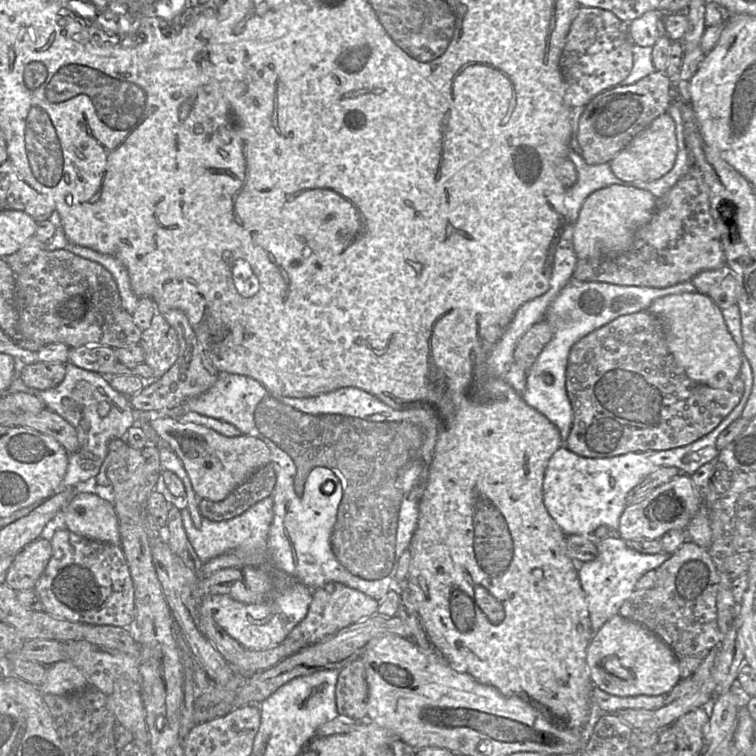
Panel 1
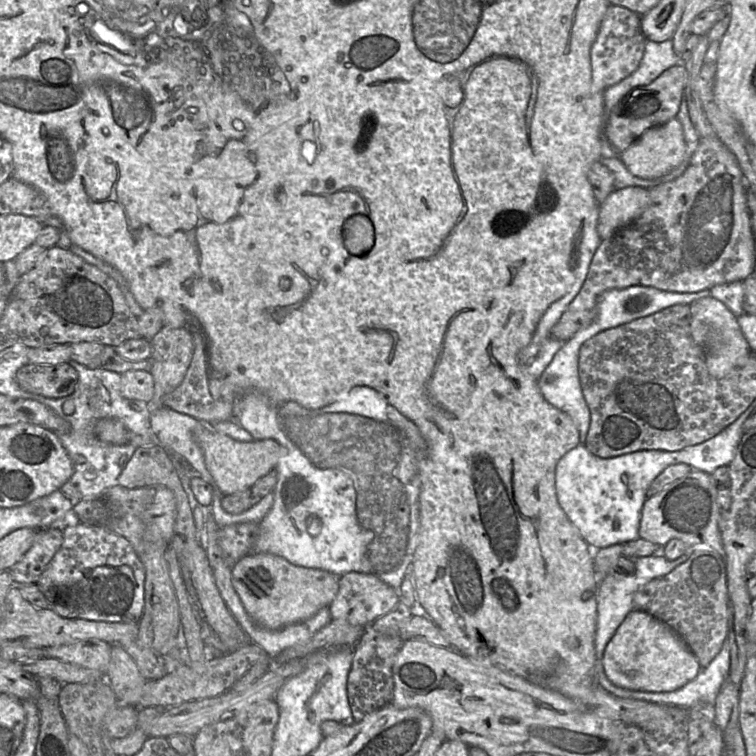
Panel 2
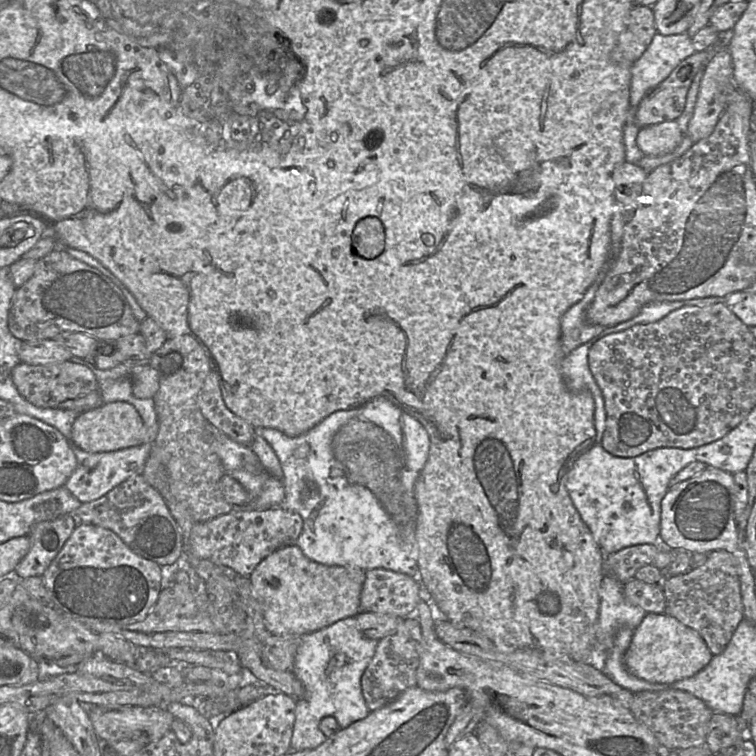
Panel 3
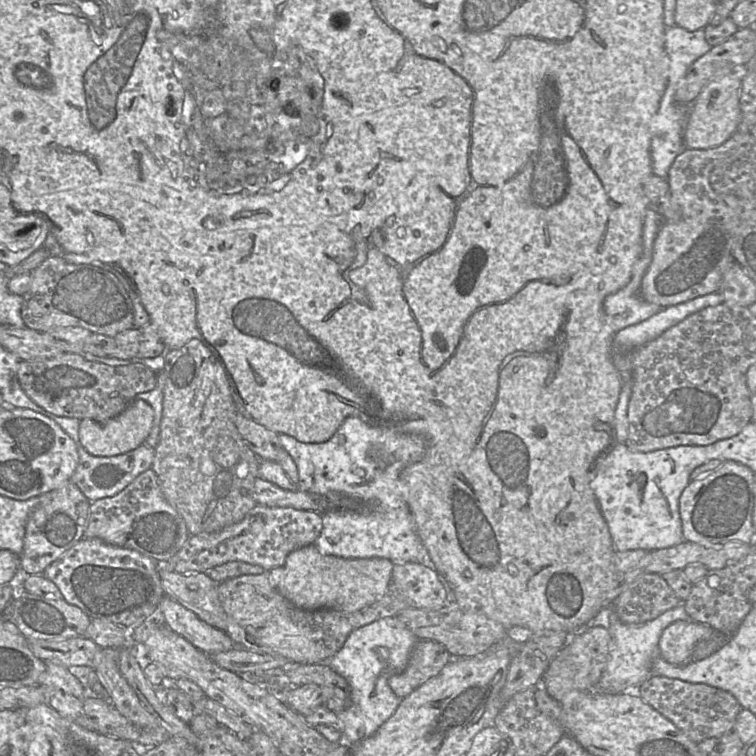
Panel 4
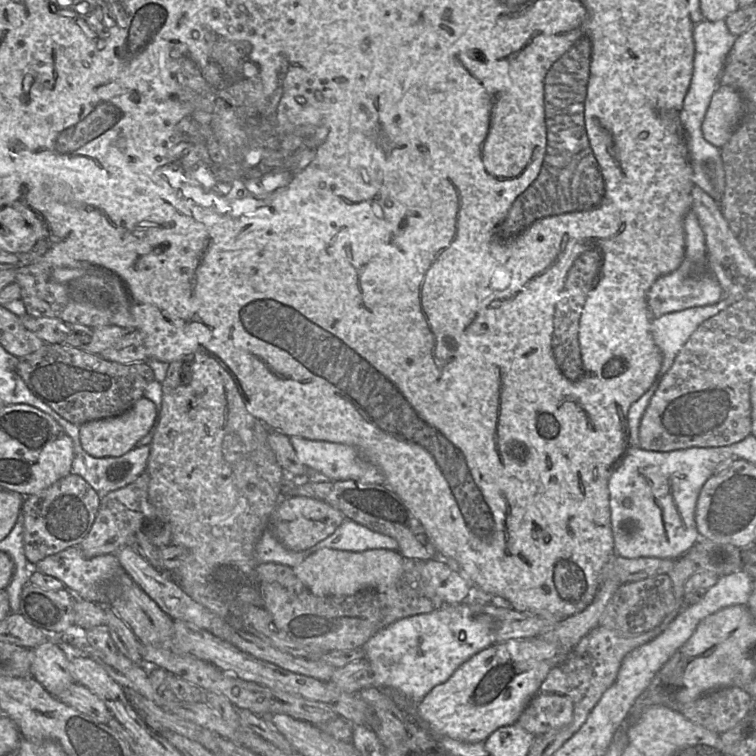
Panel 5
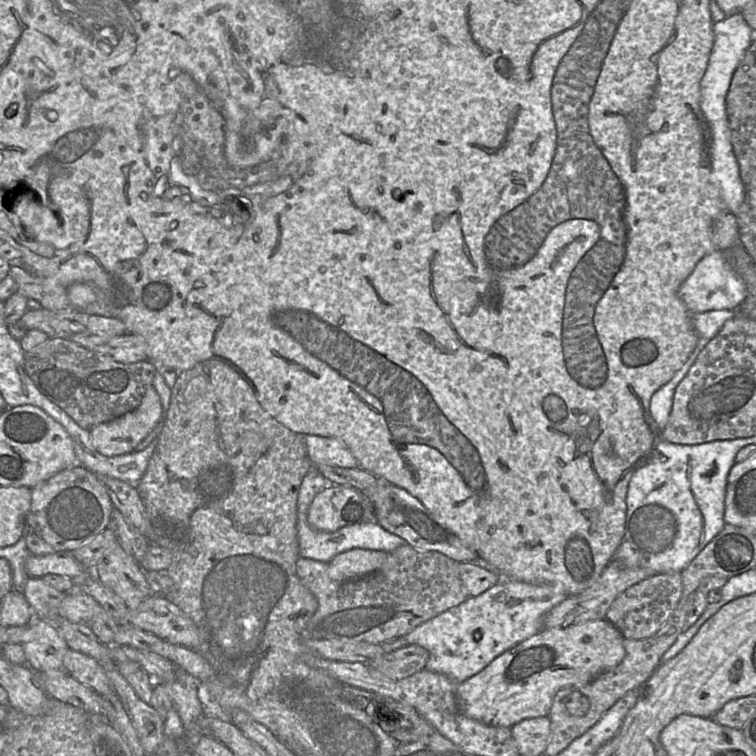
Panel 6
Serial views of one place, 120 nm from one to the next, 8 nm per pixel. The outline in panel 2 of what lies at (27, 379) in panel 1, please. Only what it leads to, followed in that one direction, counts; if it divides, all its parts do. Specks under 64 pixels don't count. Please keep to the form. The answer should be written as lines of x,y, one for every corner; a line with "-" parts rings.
28,363
16,373
16,381
24,391
55,399
71,396
76,390
78,379
78,373
70,363

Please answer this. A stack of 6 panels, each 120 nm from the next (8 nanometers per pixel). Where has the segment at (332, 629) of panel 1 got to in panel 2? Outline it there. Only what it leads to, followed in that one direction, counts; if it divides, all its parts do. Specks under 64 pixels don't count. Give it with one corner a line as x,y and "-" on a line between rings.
351,572
340,575
338,592
328,608
332,621
367,626
392,611
400,601
398,590
377,576

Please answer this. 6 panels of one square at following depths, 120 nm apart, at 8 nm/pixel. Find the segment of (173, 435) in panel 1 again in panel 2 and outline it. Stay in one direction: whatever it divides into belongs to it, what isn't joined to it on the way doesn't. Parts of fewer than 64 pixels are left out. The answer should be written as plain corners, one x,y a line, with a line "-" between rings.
207,424
197,427
194,436
202,450
205,466
221,496
236,494
251,487
262,476
275,470
280,456
281,446
272,439
240,442
210,428

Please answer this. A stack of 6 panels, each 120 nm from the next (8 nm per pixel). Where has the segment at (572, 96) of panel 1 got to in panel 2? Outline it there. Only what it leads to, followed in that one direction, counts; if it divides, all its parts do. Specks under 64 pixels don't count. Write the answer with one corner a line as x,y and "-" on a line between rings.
609,5
607,8
590,51
594,91
603,92
637,69
647,41
641,29
641,18
641,15
622,6

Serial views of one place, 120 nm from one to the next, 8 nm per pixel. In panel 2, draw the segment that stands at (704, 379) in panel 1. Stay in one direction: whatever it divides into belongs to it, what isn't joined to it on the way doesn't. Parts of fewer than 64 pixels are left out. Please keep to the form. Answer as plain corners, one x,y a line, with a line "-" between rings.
713,296
699,298
689,304
690,331
693,340
703,349
708,372
722,378
742,366
755,352
752,351
737,322
737,317

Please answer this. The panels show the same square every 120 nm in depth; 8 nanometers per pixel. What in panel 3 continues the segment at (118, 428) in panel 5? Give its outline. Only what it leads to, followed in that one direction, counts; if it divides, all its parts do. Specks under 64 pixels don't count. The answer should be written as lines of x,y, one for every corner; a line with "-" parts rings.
123,401
102,406
78,415
72,426
72,441
89,453
111,452
144,444
145,426
136,408

